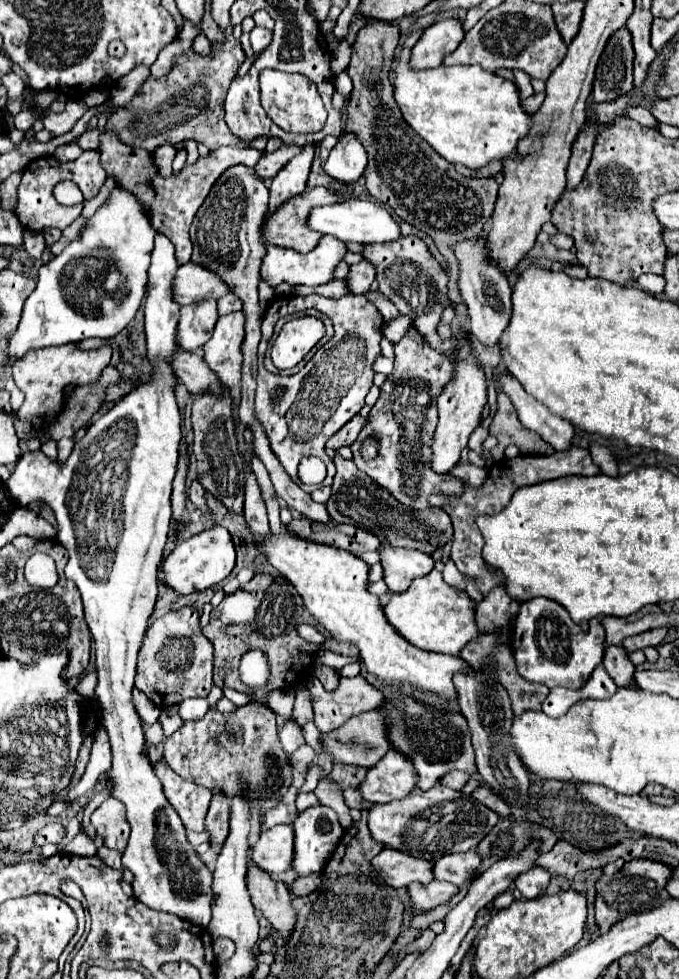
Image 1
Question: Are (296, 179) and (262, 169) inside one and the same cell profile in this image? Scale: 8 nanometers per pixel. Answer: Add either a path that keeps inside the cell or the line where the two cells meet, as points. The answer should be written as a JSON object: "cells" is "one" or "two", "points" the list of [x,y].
{"cells":"two","points":[[273,178],[281,168],[287,165],[287,162],[293,156],[301,152],[301,147]]}

